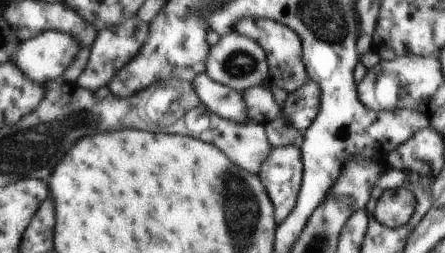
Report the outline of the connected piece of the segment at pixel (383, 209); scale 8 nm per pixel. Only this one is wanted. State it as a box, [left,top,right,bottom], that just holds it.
[373,187,415,228]

